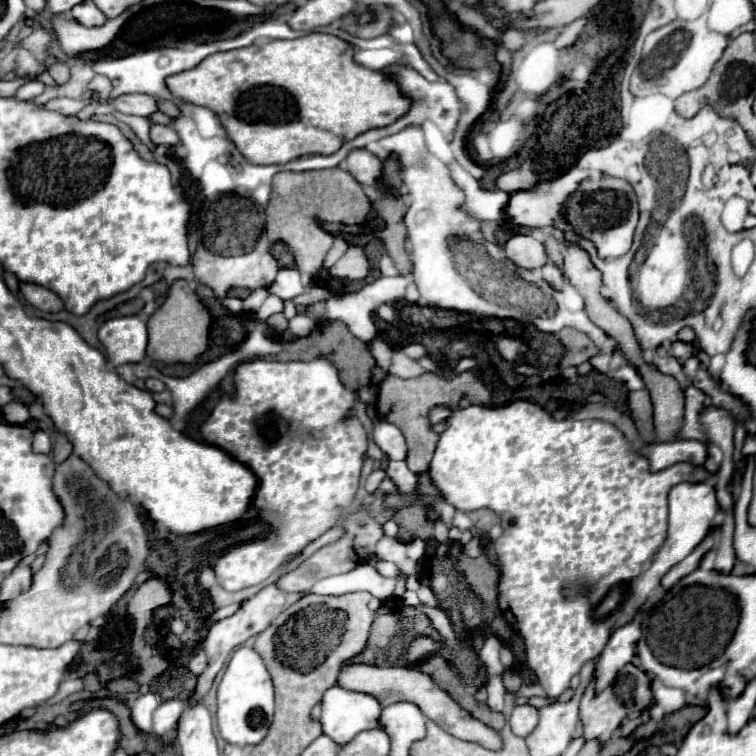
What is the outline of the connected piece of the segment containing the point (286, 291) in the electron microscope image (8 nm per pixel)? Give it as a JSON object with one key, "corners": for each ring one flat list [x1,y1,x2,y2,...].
{"corners":[[283,268,277,274,277,280,269,286,269,290,273,294,277,294,283,300,291,300,299,294,303,294,303,284,301,284,301,276,297,268]]}

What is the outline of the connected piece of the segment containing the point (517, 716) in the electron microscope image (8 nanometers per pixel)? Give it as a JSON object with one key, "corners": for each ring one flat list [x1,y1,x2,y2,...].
{"corners":[[531,704,515,706,513,708,513,714,509,718,509,724,513,728,513,734,517,734,521,738,529,736,535,730,537,722,539,722,539,710,535,706,531,706]]}

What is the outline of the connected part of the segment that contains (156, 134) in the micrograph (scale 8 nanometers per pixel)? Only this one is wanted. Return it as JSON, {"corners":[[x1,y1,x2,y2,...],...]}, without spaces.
{"corners":[[153,124,151,128,151,140,153,144,165,144,165,146,177,146,179,144,179,134,175,134,175,130,171,130,171,126,163,126,163,124]]}

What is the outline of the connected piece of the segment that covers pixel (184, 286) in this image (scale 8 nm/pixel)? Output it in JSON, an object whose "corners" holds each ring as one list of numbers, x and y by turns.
{"corners":[[179,280,171,286,165,304,149,318,147,356,151,360,165,362,165,364,177,364,177,362,191,364,209,348,209,326,211,326,209,310,201,304,193,286,185,280]]}

